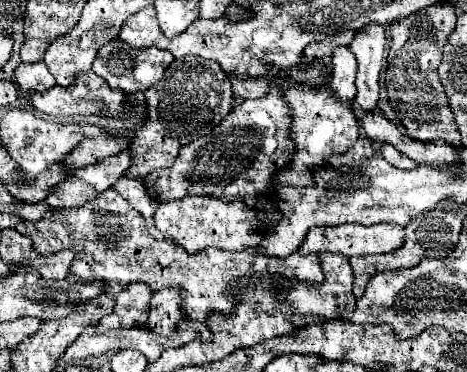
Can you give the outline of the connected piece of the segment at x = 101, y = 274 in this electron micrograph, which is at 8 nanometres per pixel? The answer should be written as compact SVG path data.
M114 189L104 191L96 201L86 203L80 209L50 209L38 223L22 221L16 227L22 235L28 235L34 249L42 255L56 253L60 249L74 249L76 257L72 261L72 273L84 281L104 281L104 283L146 283L152 291L164 287L178 287L184 291L182 315L188 321L206 323L210 315L230 315L234 317L234 303L244 303L252 309L262 305L262 313L276 315L286 313L286 303L278 297L278 287L258 279L260 273L280 275L284 281L304 281L310 285L320 285L324 273L318 255L290 255L286 259L268 259L258 255L254 249L244 249L238 253L208 247L196 255L186 255L180 245L170 241L154 239L138 215Z

